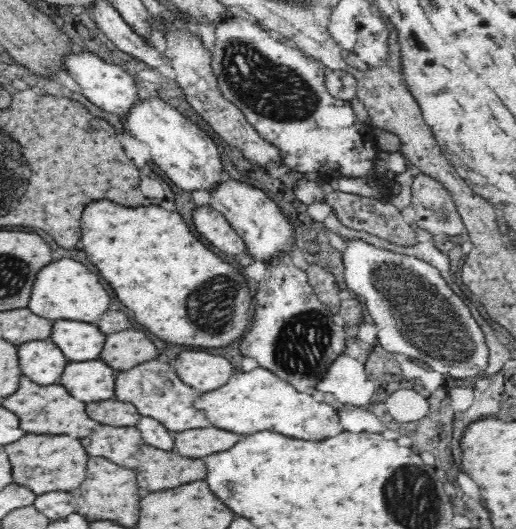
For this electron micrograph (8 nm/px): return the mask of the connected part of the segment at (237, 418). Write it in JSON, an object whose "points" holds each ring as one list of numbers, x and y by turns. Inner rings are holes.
{"points":[[264,368,234,374,228,380,228,384,224,384,222,388,216,388,196,398,195,407,204,410,216,426,238,432,238,434,246,432,246,435,249,435,260,430,272,430,284,436,320,440,320,438,336,436,344,430,332,406,324,401,317,402,312,396,298,392,288,382,284,382,282,378,278,378,276,374]]}

